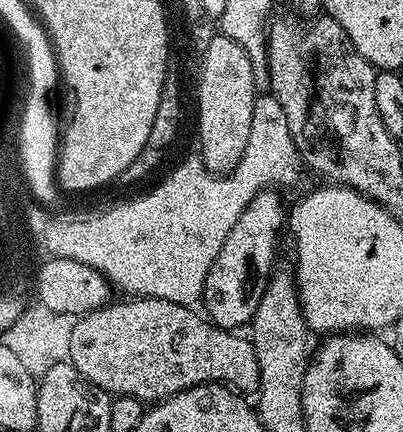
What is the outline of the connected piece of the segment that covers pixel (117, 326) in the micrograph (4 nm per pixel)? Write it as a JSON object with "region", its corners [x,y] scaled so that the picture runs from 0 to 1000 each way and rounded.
{"region":[[[313,688],[305,694],[305,701],[275,697],[246,720],[201,731],[176,764],[169,831],[211,877],[273,907],[275,917],[325,914],[355,928],[414,924],[419,914],[491,887],[568,891],[591,910],[638,907],[645,845],[635,836],[630,799],[608,773],[538,757],[519,736],[491,731],[479,708],[457,701],[360,688]]]}

